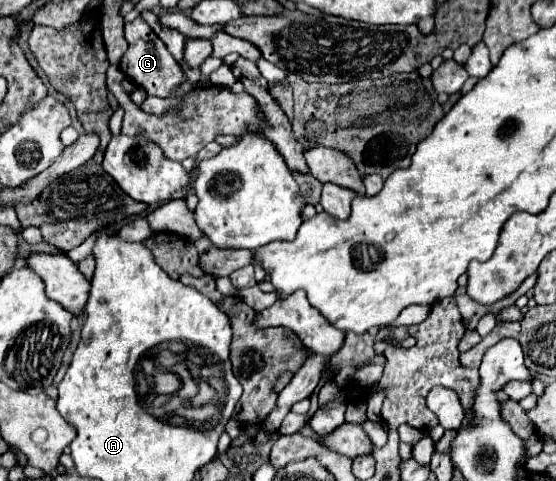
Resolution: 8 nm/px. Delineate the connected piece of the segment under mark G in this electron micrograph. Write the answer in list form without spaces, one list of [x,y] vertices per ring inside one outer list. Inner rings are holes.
[[[140,16],[124,24],[124,36],[128,42],[128,50],[122,56],[120,70],[126,74],[126,78],[142,86],[148,96],[170,96],[170,92],[184,80],[184,72],[180,70],[180,64],[174,60],[174,56],[168,52],[168,48],[164,48],[164,42],[152,32],[152,28],[148,28],[148,24]]]

